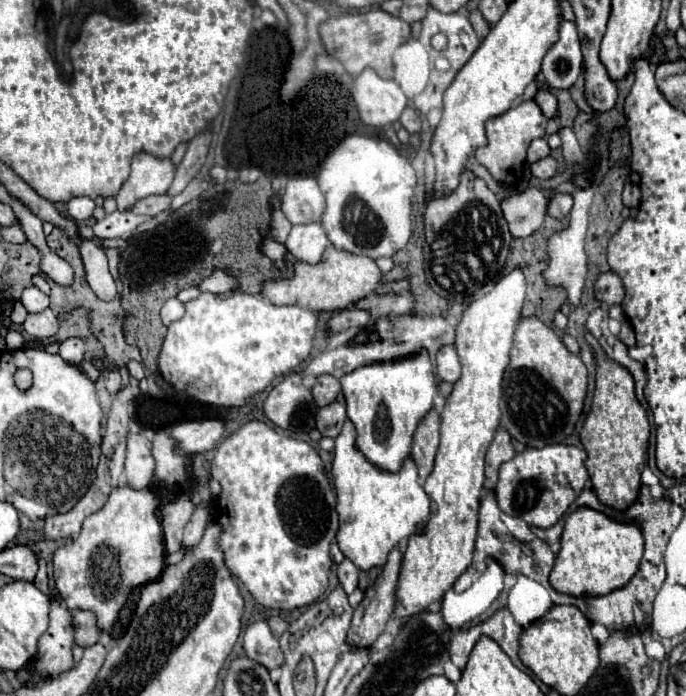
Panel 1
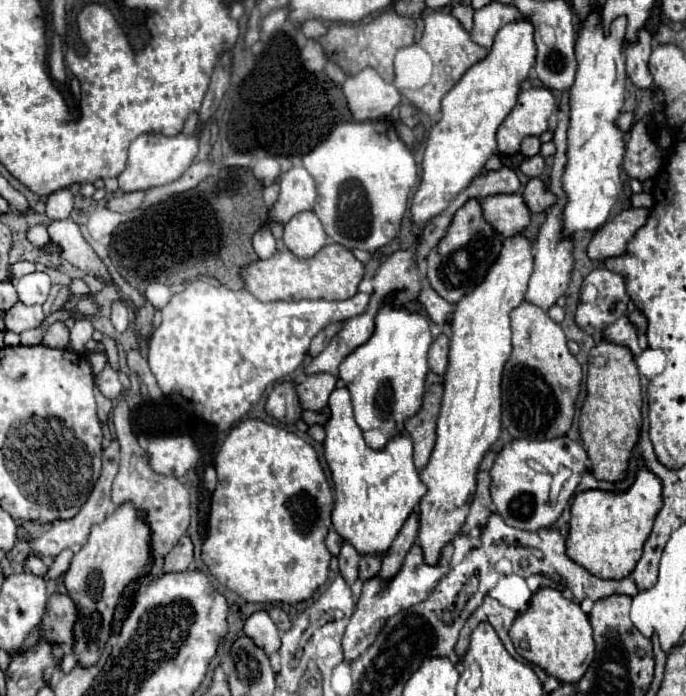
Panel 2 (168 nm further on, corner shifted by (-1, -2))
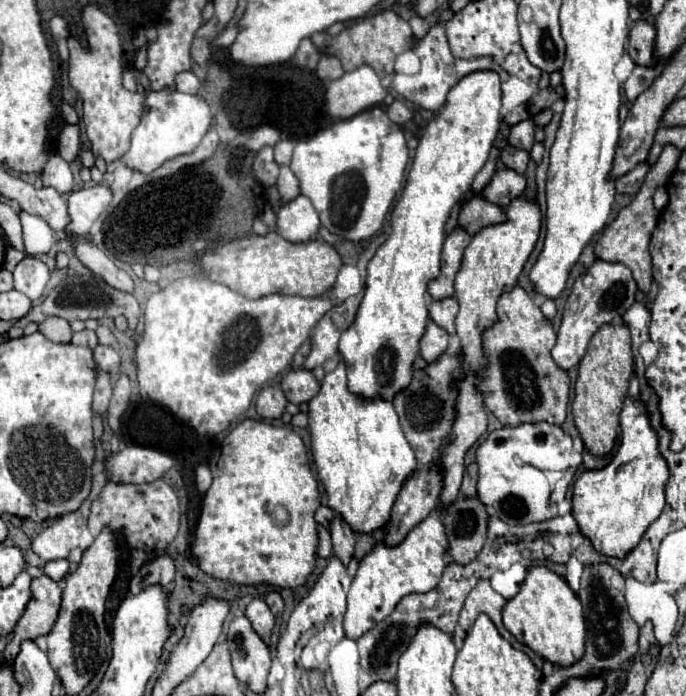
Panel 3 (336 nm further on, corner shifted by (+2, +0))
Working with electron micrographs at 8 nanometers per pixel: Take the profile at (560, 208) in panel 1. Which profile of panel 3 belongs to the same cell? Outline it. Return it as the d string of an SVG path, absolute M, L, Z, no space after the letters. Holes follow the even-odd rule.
M507 168L507 170L499 170L493 176L493 180L487 184L487 188L481 192L481 196L485 196L493 204L507 208L515 198L525 194L525 188L527 188L525 176Z

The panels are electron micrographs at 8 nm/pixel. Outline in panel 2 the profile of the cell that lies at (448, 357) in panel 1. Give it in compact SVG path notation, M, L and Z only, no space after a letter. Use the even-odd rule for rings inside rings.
M440 334L428 350L428 366L432 372L436 372L440 376L446 372L446 366L448 366L448 346L450 346L448 336Z

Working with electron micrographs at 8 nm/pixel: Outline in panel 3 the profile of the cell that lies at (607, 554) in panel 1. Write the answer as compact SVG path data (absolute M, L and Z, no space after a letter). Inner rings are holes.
M625 398L621 412L621 446L613 460L603 470L587 470L583 472L573 486L573 508L571 514L577 520L579 532L593 544L599 554L611 558L625 558L641 540L649 524L663 512L665 508L665 484L669 480L669 468L665 460L657 452L657 436L651 430L645 406L641 402Z

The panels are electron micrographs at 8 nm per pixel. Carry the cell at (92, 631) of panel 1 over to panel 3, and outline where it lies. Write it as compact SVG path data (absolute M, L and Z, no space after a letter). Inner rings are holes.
M37 576L33 580L33 600L29 602L25 614L17 622L17 628L11 634L11 642L7 644L7 662L13 660L19 650L21 642L37 640L39 636L47 636L59 616L61 608L61 586L47 576Z

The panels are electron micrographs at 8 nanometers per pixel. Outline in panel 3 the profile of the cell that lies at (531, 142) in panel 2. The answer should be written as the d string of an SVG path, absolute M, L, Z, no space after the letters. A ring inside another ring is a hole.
M523 120L521 124L515 124L511 128L511 136L509 136L511 146L521 148L521 150L531 150L533 142L535 142L535 136L533 136L533 122L531 120Z

